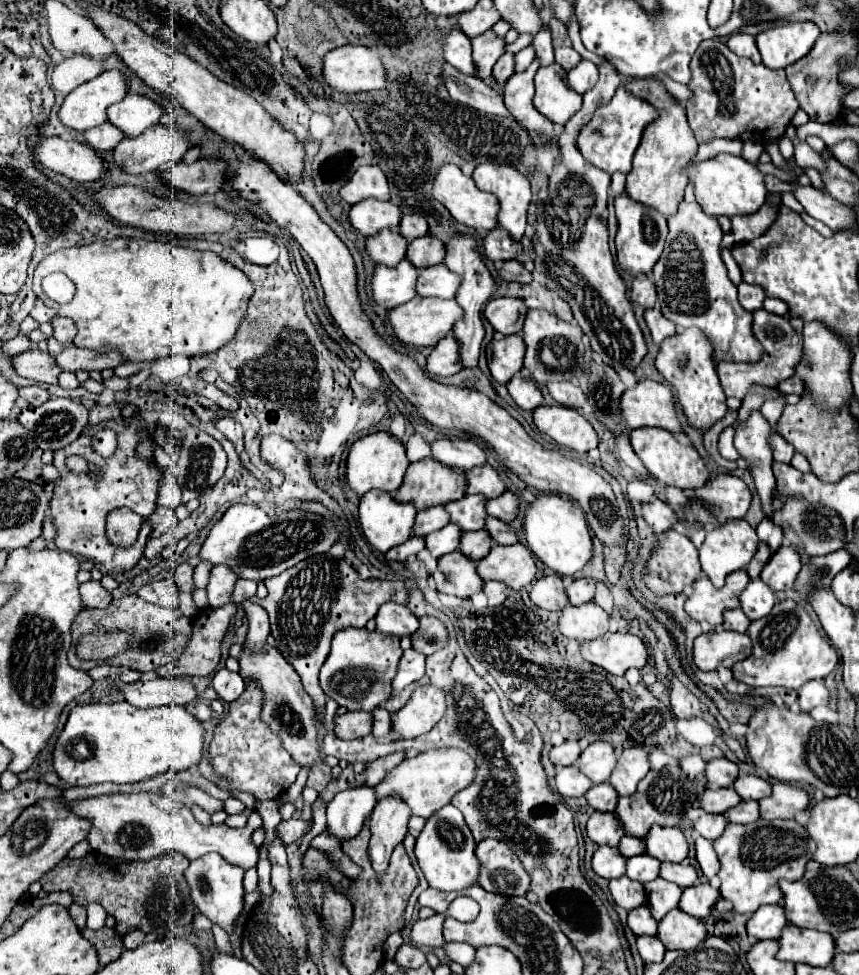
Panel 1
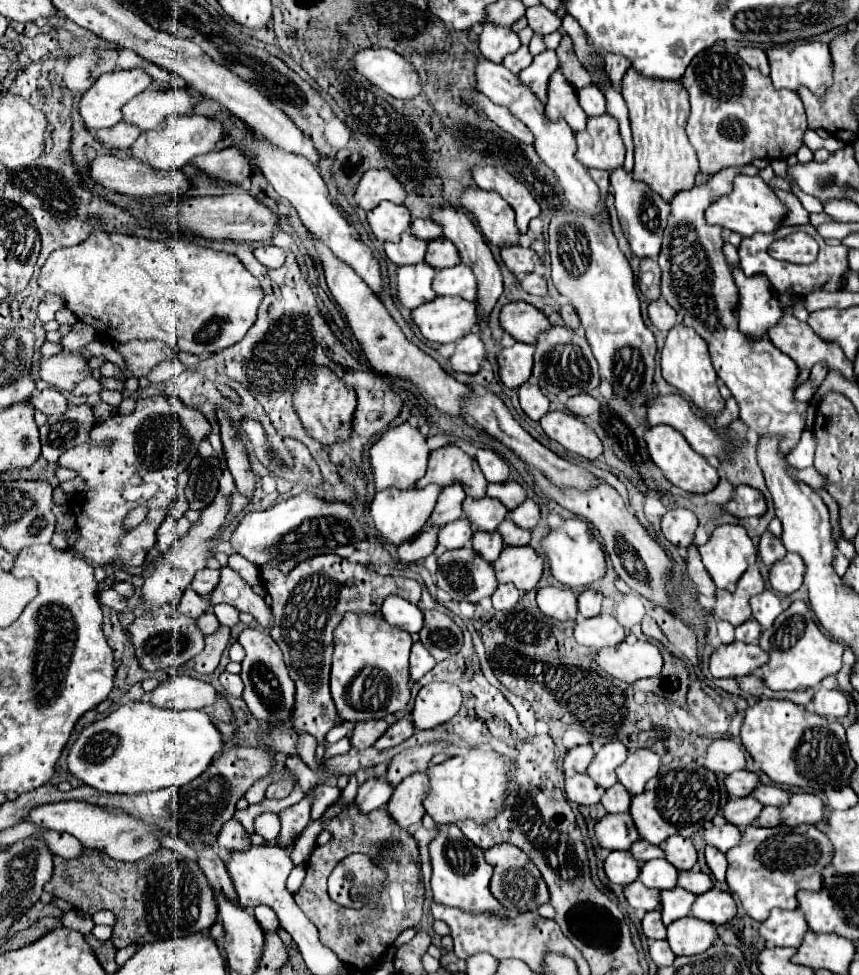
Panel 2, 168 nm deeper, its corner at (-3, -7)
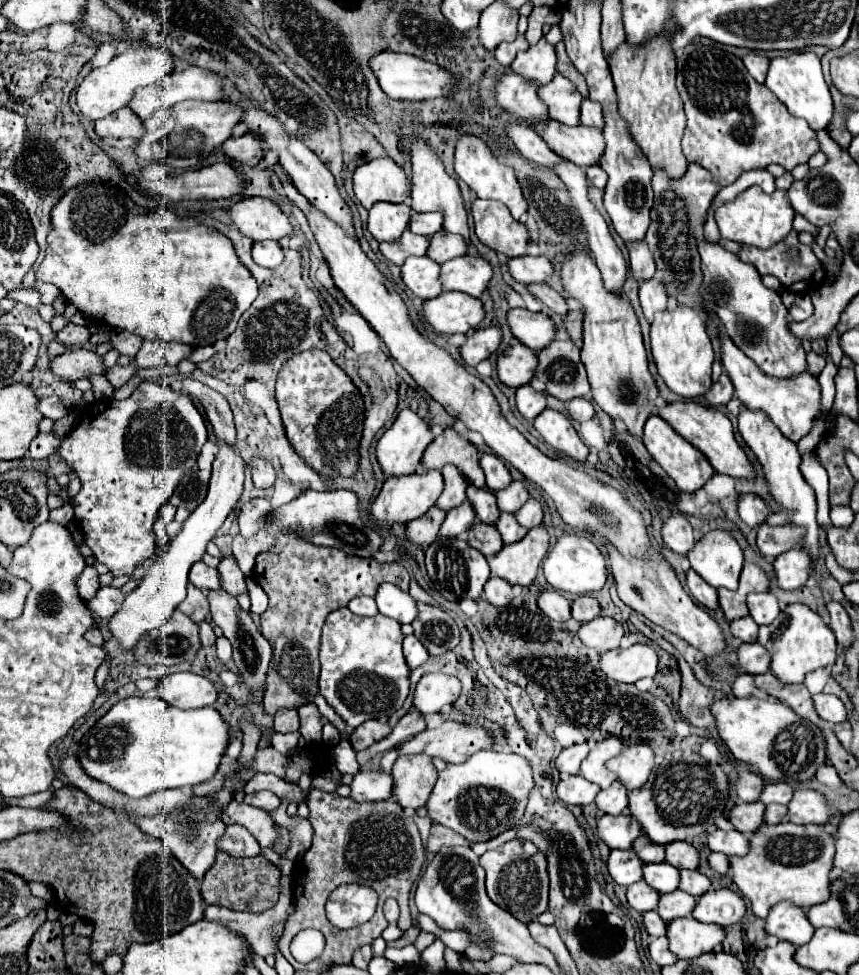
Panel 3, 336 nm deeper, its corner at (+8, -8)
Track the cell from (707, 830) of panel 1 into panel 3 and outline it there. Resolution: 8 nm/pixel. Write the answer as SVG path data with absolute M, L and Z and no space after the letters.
M714 829L708 833L708 841L706 845L710 847L710 851L718 851L724 855L746 855L748 853L748 837L740 831L722 831L722 829Z

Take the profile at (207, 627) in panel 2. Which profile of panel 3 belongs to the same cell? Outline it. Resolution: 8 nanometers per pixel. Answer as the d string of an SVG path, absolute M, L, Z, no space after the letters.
M208 621L200 623L200 641L202 641L204 647L206 645L214 645L214 641L216 641L216 635L214 635L214 631L212 631L212 627L210 627Z

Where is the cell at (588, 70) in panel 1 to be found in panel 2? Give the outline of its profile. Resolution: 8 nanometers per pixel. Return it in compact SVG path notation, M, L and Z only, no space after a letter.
M591 84L591 86L583 88L583 90L579 90L577 94L579 94L581 108L585 110L587 116L605 114L605 96L603 96L603 92L597 86Z

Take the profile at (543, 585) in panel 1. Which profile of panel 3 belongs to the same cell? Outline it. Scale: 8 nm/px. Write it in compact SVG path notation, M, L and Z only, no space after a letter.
M542 591L538 597L538 607L552 621L568 621L570 619L570 599L566 599L558 591Z

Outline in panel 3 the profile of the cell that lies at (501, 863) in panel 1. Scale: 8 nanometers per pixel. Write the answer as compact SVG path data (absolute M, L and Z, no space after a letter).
M512 839L498 849L486 851L480 857L480 865L486 871L486 891L488 897L502 907L504 911L512 913L522 923L532 921L540 913L548 909L548 873L546 873L546 859L544 855L532 847L530 841Z

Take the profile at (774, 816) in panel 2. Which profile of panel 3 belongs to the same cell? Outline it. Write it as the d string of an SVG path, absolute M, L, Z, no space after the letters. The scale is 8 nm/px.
M766 805L766 811L764 811L764 823L768 825L776 825L776 823L782 823L786 819L786 805Z

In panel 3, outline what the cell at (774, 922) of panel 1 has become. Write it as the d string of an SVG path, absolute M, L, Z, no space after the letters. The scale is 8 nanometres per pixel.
M788 901L770 909L764 929L768 935L778 937L780 941L788 941L796 947L808 943L814 935L814 927L806 919L806 913Z

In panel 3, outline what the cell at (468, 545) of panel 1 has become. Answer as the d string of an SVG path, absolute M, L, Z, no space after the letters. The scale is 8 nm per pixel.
M474 523L466 533L466 541L482 555L486 555L486 559L502 549L500 533L496 531L494 525L486 525L486 523Z

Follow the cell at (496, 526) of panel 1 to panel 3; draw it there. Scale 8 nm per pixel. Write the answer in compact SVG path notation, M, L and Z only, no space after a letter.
M500 513L500 519L496 521L496 529L500 531L504 545L516 543L528 533L522 525L518 525L518 521L516 521L516 517L512 513Z

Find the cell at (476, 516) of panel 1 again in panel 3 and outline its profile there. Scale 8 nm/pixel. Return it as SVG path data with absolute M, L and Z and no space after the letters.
M470 485L468 491L466 491L466 499L474 507L474 513L476 513L478 521L488 523L488 525L496 523L500 511L496 507L496 497L488 489L476 489L476 487Z

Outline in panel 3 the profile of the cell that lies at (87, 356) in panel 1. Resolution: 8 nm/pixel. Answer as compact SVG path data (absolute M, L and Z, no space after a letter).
M144 341L138 355L136 365L146 367L176 367L180 359L184 359L192 347L182 343L166 343L166 341Z

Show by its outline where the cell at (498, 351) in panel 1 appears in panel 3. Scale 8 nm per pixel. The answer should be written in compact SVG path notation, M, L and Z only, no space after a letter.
M516 343L510 349L506 349L502 355L498 355L496 361L498 379L506 387L514 389L524 383L530 383L534 369L536 369L536 353L522 343Z

